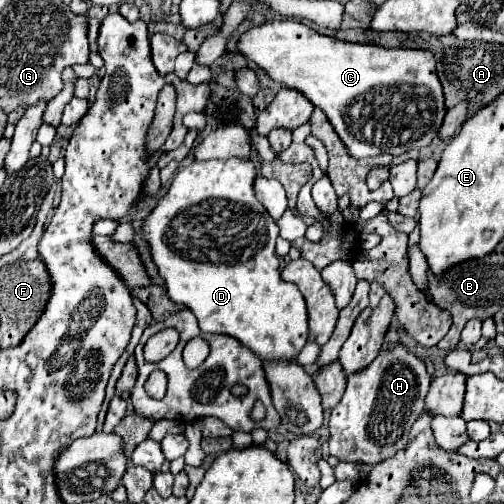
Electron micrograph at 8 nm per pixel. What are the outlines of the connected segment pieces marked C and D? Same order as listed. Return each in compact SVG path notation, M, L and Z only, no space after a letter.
M277 19L243 33L239 39L239 51L265 69L273 81L297 89L311 99L311 103L327 115L349 153L357 159L381 153L403 155L405 151L429 147L447 113L443 85L439 83L435 71L435 57L427 49L389 49L379 45L349 43L321 35L295 19Z
M251 159L193 161L173 177L167 195L147 217L143 237L151 245L153 261L165 279L169 297L195 313L203 333L231 335L263 361L295 361L309 337L307 303L293 283L281 279L275 255L279 227L255 199L255 177L257 165Z

